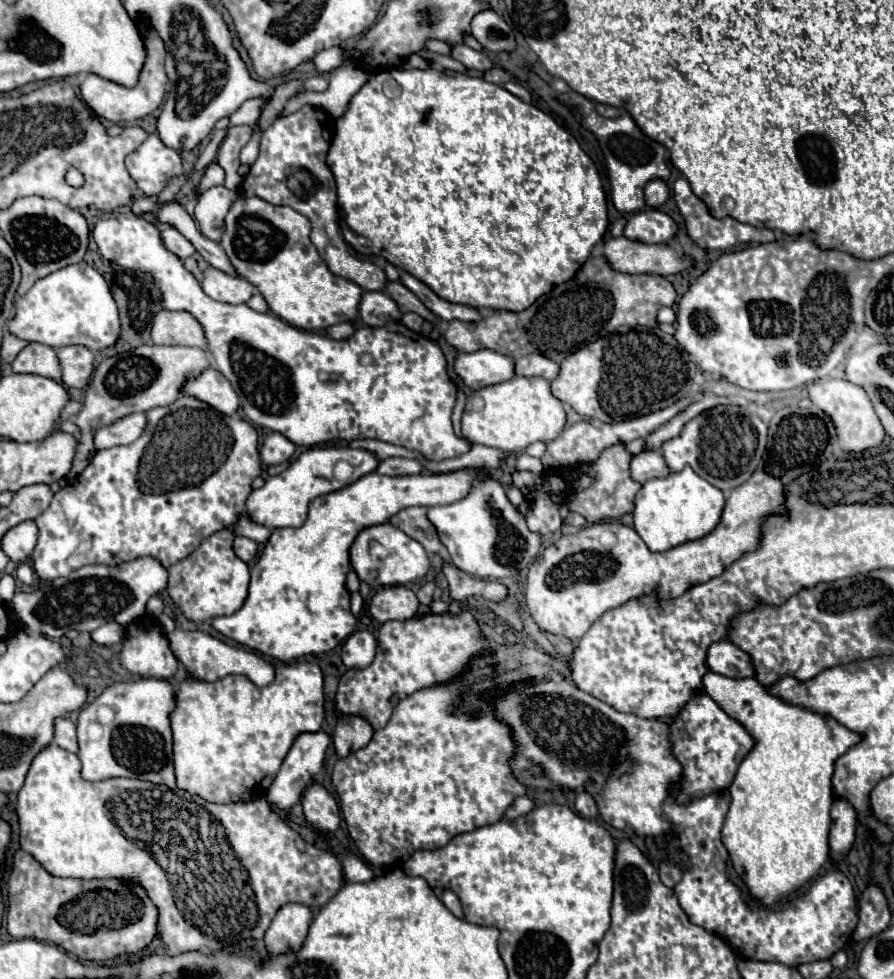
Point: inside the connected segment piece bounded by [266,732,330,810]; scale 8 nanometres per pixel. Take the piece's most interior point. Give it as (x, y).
(297, 771)

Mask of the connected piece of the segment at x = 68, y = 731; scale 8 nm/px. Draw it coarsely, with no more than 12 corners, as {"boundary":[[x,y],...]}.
{"boundary":[[64,716],[54,720],[54,742],[78,752],[76,726]]}

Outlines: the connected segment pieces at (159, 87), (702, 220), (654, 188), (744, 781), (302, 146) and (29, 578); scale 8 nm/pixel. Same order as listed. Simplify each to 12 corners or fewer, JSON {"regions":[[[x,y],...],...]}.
{"regions":[[[146,22],[146,60],[136,86],[88,74],[84,102],[124,124],[164,102],[164,42]],[[686,178],[674,200],[688,236],[704,250],[774,240],[770,228],[714,218]],[[662,180],[646,184],[646,206],[660,208],[668,200]],[[704,676],[756,740],[722,842],[778,904],[828,862],[834,762],[862,740],[756,678]],[[316,106],[264,130],[240,196],[290,206],[336,276],[382,290],[338,228],[326,166],[334,118]],[[28,563],[17,566],[16,576],[27,585],[37,583],[34,570]]]}

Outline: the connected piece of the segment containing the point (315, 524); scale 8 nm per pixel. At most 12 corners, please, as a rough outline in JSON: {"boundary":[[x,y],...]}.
{"boundary":[[474,470],[380,476],[276,528],[226,638],[288,662],[356,628],[346,574],[360,530],[452,504]]}

